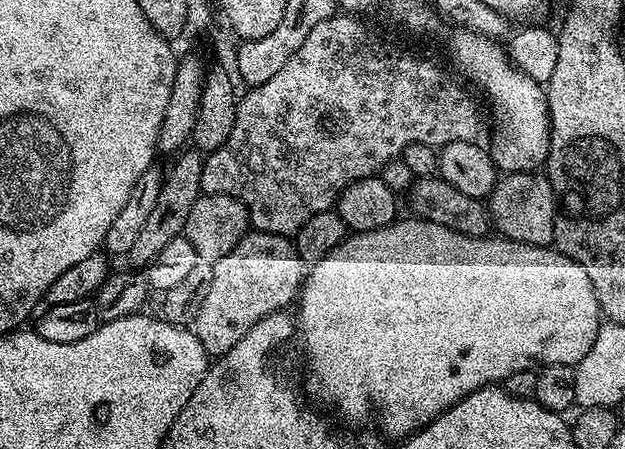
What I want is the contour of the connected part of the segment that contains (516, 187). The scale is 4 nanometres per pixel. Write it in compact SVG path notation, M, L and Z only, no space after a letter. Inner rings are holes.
M536 172L507 173L497 179L492 192L486 197L486 207L495 231L503 239L533 244L539 248L553 243L557 207L547 175Z

